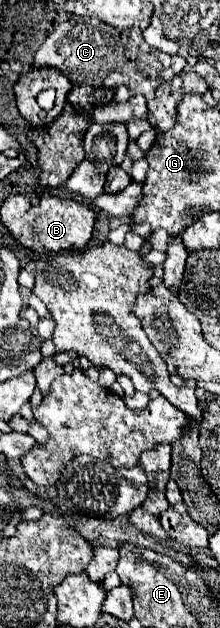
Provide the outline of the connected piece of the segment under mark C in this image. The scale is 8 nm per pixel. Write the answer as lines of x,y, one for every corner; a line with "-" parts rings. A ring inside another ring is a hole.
72,17
66,23
58,25
54,33
42,43
38,53
34,55
34,67
52,67
62,71
74,85
90,85
90,87
106,87
116,89
126,85
132,95
144,95
146,99
154,99
154,91
160,83
172,79
182,73
186,61
182,57
172,57
162,51
148,47
140,29
124,29
118,31
100,23
96,17

